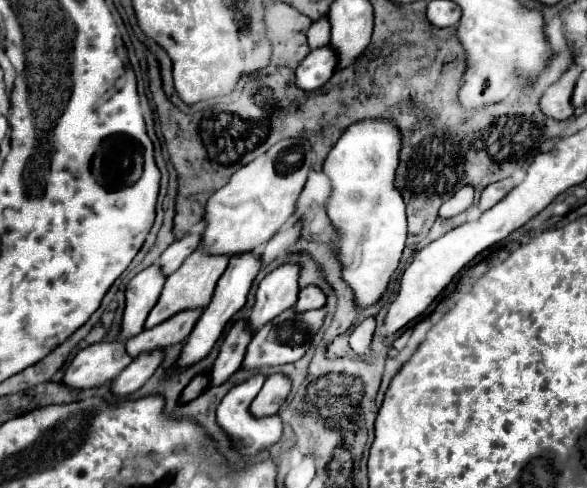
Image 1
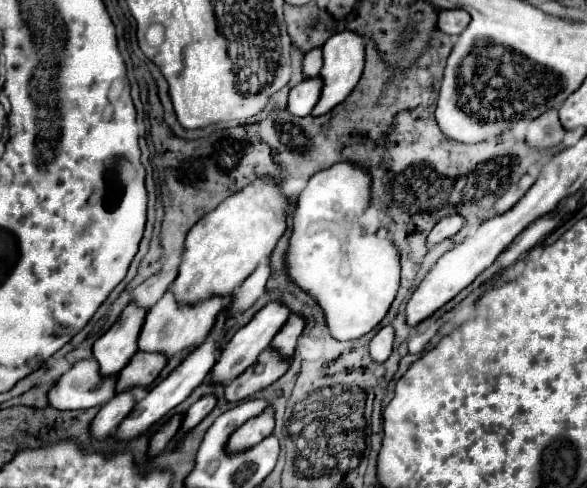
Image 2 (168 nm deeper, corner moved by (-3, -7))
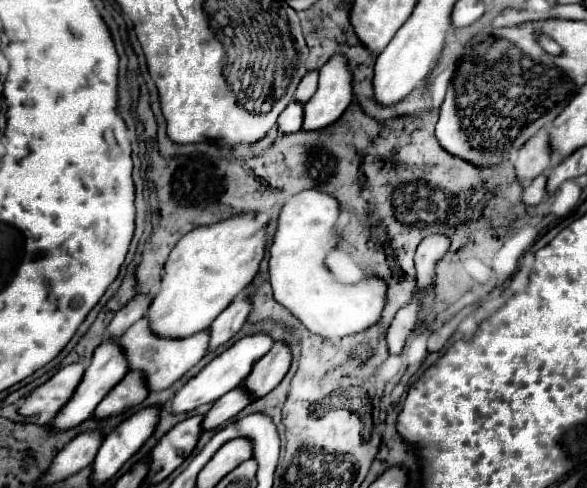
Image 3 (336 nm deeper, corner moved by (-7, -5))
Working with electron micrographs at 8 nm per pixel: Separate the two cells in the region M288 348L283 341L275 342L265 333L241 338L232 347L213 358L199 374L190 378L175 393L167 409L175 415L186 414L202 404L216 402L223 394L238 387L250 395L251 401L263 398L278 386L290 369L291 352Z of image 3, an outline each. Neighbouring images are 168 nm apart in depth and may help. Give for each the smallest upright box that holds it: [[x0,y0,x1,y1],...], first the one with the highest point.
[[168,334,274,414],[241,341,291,401]]

